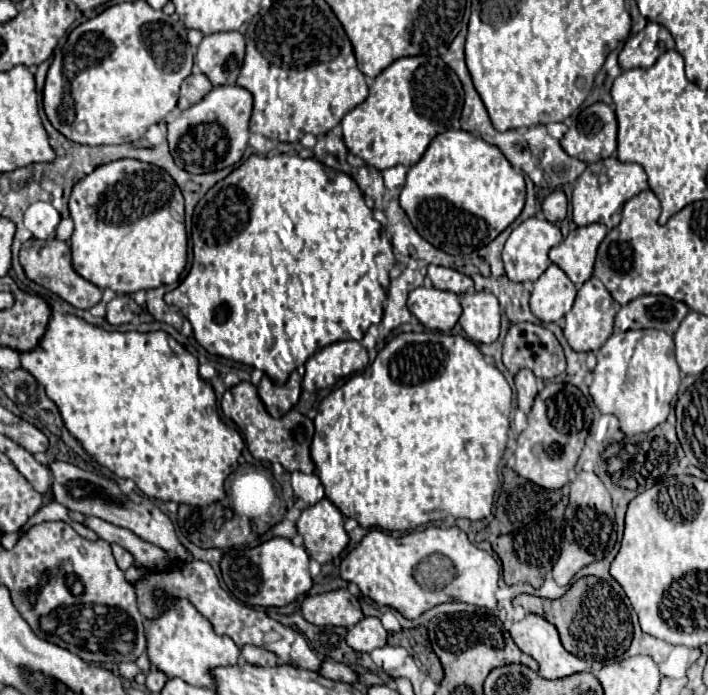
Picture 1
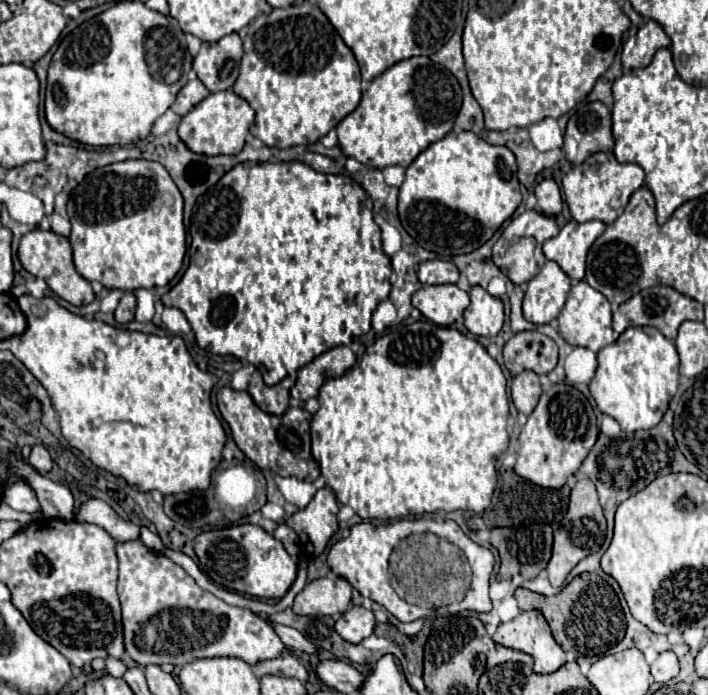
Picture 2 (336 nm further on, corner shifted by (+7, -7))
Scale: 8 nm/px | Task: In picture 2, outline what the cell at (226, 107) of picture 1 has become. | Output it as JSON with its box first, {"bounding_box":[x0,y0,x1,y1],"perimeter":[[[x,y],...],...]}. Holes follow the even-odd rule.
{"bounding_box":[178,89,254,155],"perimeter":[[[226,89],[226,91],[210,93],[188,115],[184,115],[178,127],[178,135],[194,153],[234,155],[242,151],[252,121],[254,121],[254,109],[232,89]]]}

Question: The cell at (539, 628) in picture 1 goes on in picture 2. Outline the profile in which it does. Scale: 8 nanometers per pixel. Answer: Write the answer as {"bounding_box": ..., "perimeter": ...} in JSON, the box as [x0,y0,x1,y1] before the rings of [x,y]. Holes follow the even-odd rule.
{"bounding_box":[492,611,566,673],"perimeter":[[[522,611],[516,619],[500,623],[492,639],[498,645],[532,655],[536,673],[552,673],[566,663],[566,653],[554,641],[540,611]]]}

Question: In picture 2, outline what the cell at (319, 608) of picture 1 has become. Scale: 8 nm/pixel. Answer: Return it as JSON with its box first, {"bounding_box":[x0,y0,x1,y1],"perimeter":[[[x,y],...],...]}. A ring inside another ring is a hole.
{"bounding_box":[292,577,352,615],"perimeter":[[[320,577],[296,595],[292,611],[296,615],[342,615],[352,599],[352,587],[344,577]]]}

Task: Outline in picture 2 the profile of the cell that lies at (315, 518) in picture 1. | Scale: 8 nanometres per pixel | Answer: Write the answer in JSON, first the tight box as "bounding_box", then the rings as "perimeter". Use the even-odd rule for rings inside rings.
{"bounding_box":[286,487,340,557],"perimeter":[[[324,487],[316,491],[308,507],[296,511],[290,519],[286,519],[286,525],[298,533],[300,551],[304,551],[308,557],[318,557],[324,551],[330,537],[338,529],[338,509],[340,503],[336,495],[332,489]]]}

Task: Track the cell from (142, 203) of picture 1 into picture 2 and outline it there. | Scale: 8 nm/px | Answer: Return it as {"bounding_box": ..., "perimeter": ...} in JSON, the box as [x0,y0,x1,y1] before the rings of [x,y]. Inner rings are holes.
{"bounding_box":[68,159,186,289],"perimeter":[[[146,159],[120,161],[94,169],[78,183],[68,201],[72,223],[70,243],[76,271],[88,281],[100,281],[106,289],[154,289],[168,285],[180,271],[186,253],[186,229],[182,221],[182,195],[164,165]]]}

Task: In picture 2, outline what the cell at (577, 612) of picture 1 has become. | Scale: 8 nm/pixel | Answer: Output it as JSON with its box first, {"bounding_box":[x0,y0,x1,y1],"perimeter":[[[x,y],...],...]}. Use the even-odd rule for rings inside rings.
{"bounding_box":[516,573,626,655],"perimeter":[[[582,573],[574,577],[558,595],[544,597],[530,589],[516,589],[516,601],[522,611],[538,609],[546,617],[556,643],[564,651],[574,651],[578,655],[604,655],[616,643],[624,639],[626,619],[620,607],[616,591],[596,573]]]}

